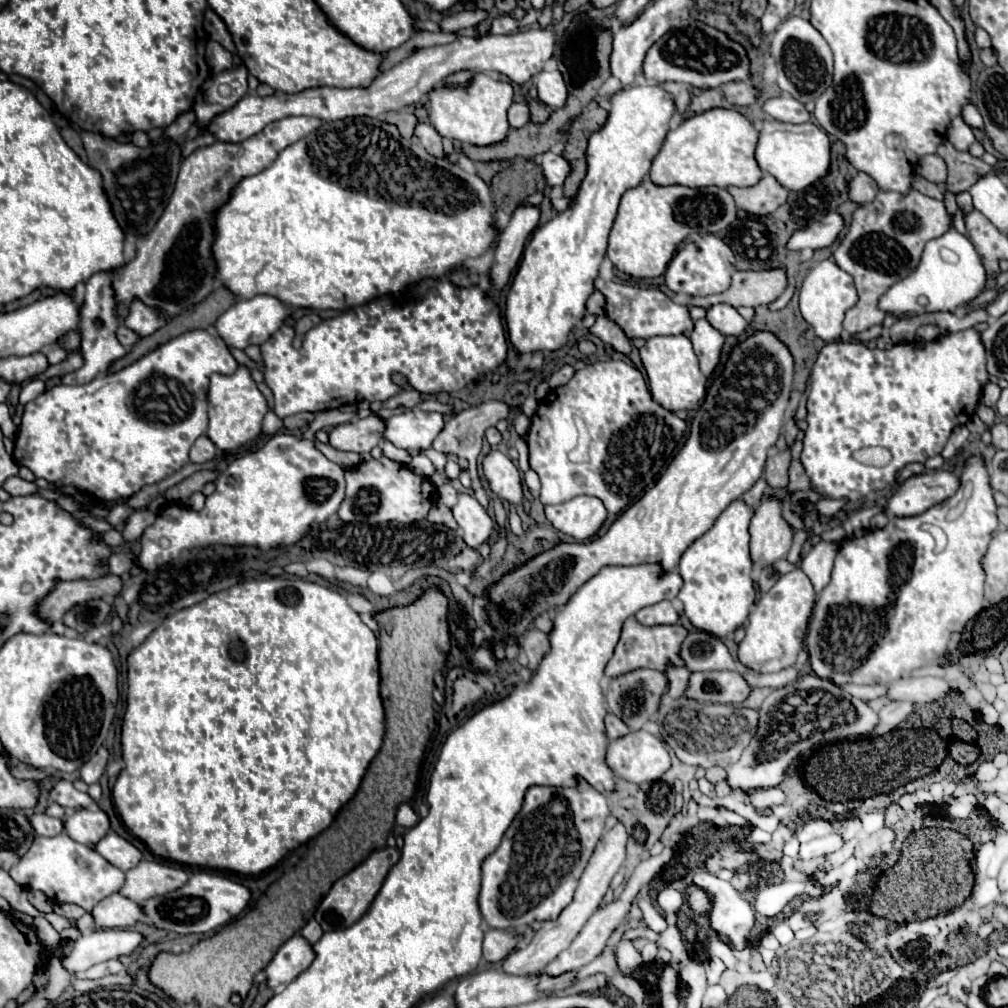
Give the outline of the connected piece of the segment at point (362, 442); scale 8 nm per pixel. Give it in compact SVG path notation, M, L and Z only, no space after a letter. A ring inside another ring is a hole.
M379 416L357 418L349 424L335 426L329 432L329 444L337 450L349 450L357 454L371 452L383 440L383 420Z

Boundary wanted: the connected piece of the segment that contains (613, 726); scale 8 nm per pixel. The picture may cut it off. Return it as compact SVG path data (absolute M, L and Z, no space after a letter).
M607 714L605 716L605 736L609 740L615 740L615 738L621 738L629 734L629 728L625 726L625 722L621 722L615 714Z

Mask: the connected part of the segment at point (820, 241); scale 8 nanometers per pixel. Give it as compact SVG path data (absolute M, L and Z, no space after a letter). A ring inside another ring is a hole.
M829 212L819 222L811 222L805 228L795 230L793 238L789 238L789 242L785 246L793 252L799 252L803 248L819 250L819 248L831 246L835 242L837 234L841 232L841 228L843 228L843 218L837 212Z

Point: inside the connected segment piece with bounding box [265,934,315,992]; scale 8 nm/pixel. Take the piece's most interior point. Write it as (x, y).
(295, 955)

